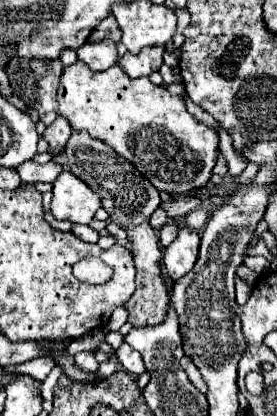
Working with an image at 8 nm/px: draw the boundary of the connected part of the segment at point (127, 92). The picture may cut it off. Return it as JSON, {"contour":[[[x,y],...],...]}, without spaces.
{"contour":[[[77,61],[63,69],[61,85],[57,91],[59,115],[71,123],[73,131],[87,131],[95,139],[113,147],[121,157],[129,159],[139,173],[143,173],[159,191],[173,195],[189,193],[203,187],[211,179],[211,171],[217,157],[219,137],[211,127],[197,123],[185,109],[183,97],[171,95],[163,85],[153,85],[147,77],[129,79],[119,65],[103,73],[93,73],[85,63]]]}

